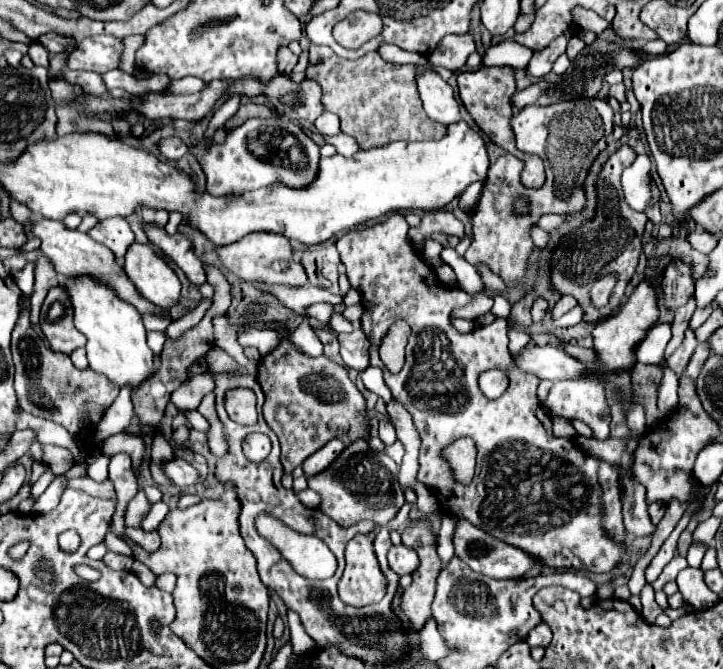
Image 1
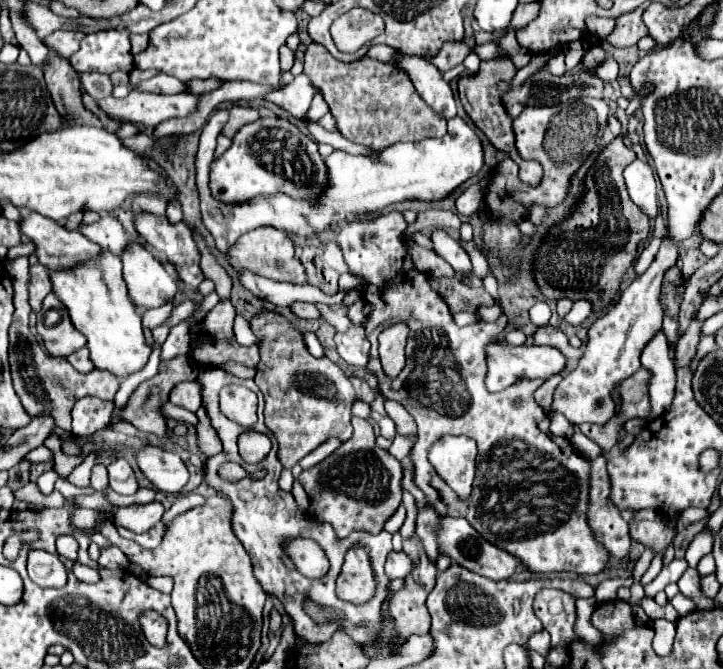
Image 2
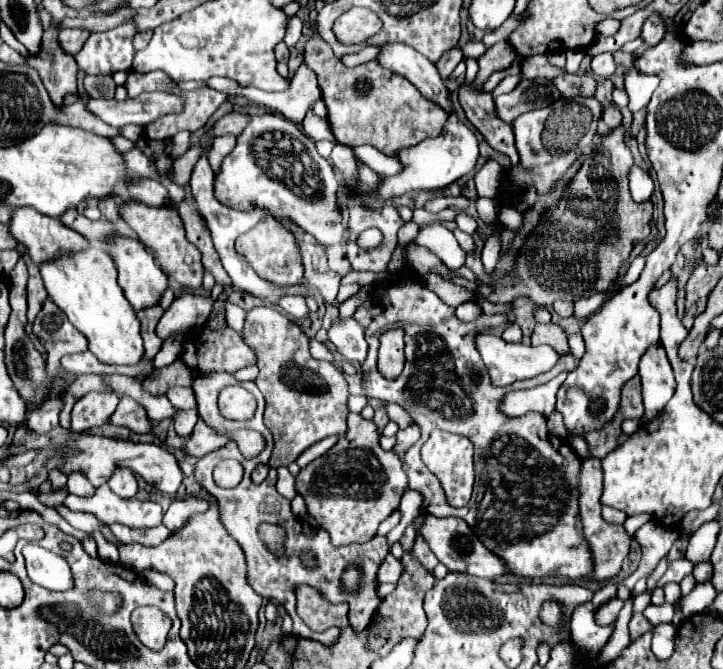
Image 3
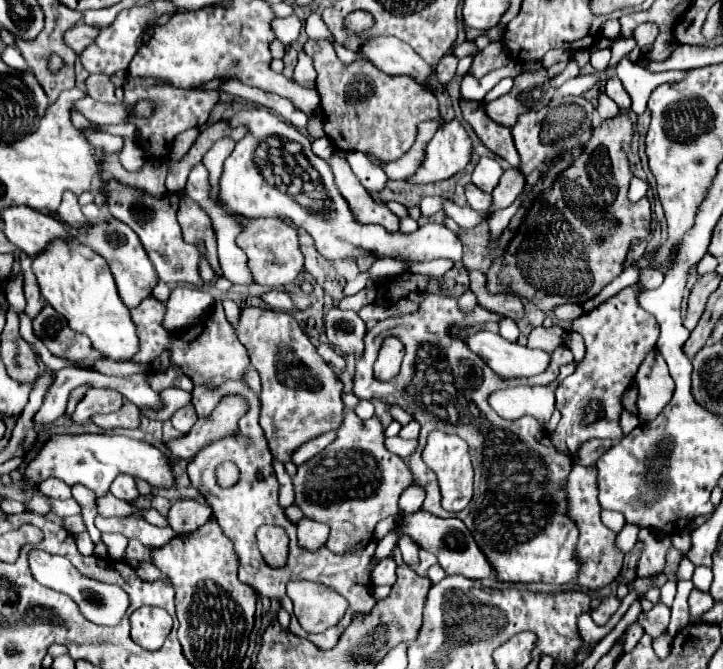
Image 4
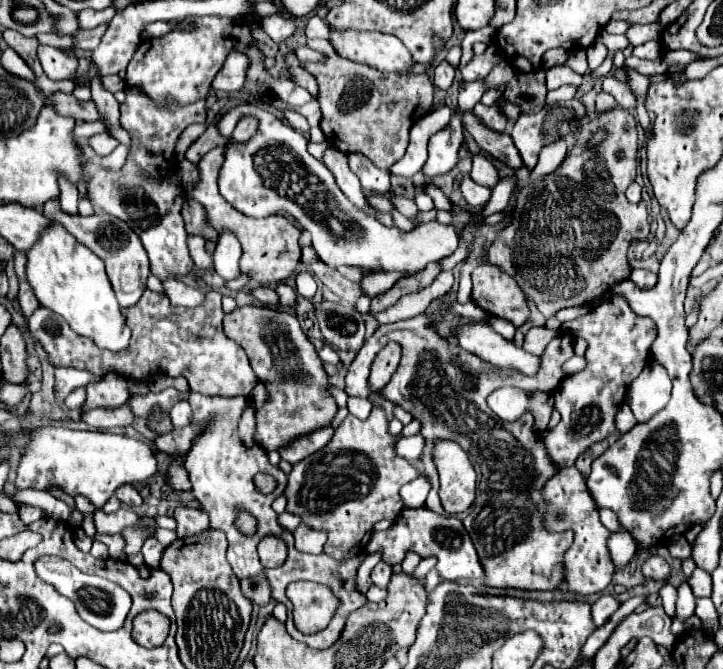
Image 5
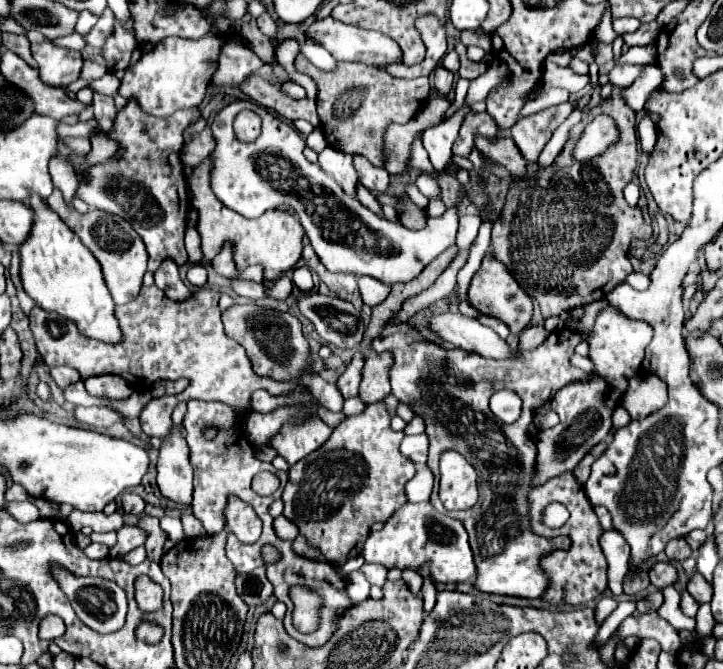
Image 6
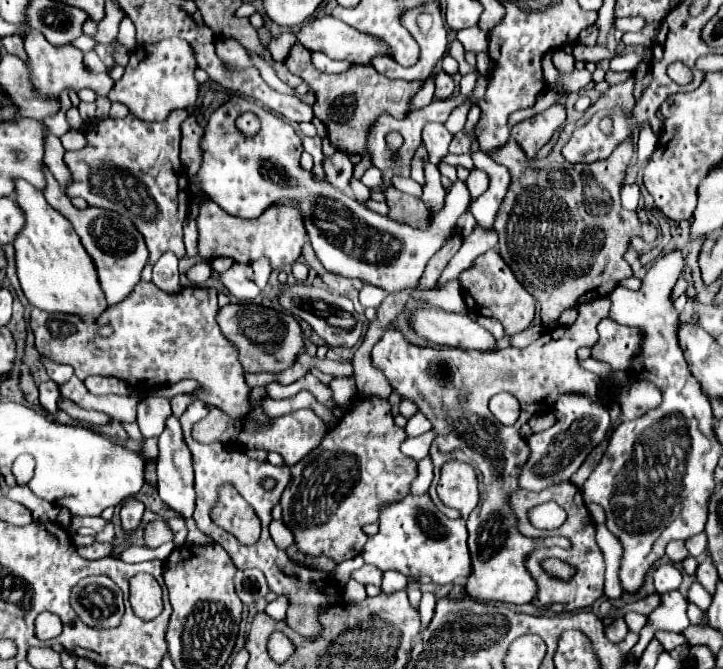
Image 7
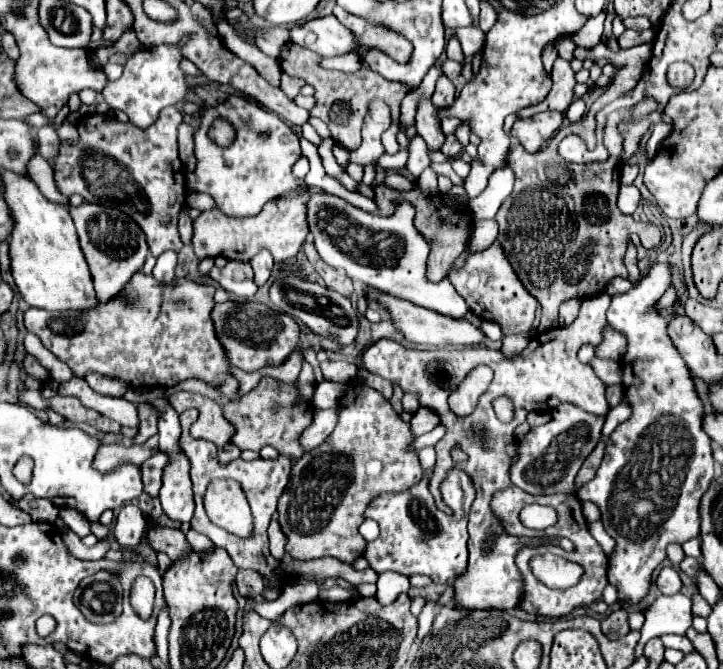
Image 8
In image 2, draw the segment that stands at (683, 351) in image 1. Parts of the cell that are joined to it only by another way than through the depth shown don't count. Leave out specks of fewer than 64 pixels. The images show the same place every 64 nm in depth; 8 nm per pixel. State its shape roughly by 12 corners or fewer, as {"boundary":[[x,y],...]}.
{"boundary":[[692,322],[674,352],[674,366],[688,366],[700,342],[700,322]]}

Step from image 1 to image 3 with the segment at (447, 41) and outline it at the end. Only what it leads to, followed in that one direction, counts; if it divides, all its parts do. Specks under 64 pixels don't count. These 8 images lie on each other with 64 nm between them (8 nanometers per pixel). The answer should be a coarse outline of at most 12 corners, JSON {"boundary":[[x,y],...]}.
{"boundary":[[456,46],[444,52],[436,62],[442,78],[448,78],[464,52]]}

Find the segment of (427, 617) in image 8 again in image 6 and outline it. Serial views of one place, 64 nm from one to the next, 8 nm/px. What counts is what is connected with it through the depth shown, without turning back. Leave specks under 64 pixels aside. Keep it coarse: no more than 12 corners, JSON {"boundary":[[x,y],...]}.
{"boundary":[[430,576],[424,578],[424,610],[430,612],[436,600],[436,586]]}

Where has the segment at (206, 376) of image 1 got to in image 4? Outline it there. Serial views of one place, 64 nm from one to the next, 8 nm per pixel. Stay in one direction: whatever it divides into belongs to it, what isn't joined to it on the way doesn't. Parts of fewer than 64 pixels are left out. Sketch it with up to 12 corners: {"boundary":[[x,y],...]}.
{"boundary":[[166,388],[160,396],[164,410],[141,408],[142,415],[166,422],[178,408],[192,402],[182,388]]}

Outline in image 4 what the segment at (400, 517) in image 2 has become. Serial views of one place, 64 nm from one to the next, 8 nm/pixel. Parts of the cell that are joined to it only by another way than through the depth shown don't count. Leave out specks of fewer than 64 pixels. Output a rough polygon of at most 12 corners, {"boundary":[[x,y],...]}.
{"boundary":[[396,519],[380,521],[374,530],[374,537],[381,540],[396,527]]}

